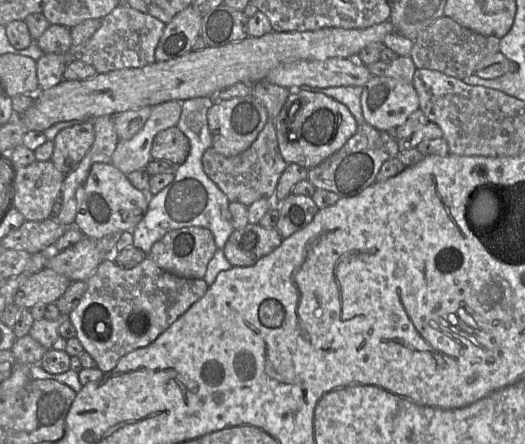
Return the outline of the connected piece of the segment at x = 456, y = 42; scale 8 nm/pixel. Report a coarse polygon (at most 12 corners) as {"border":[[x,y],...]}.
{"border":[[442,16],[417,36],[417,69],[462,80],[500,39]]}

